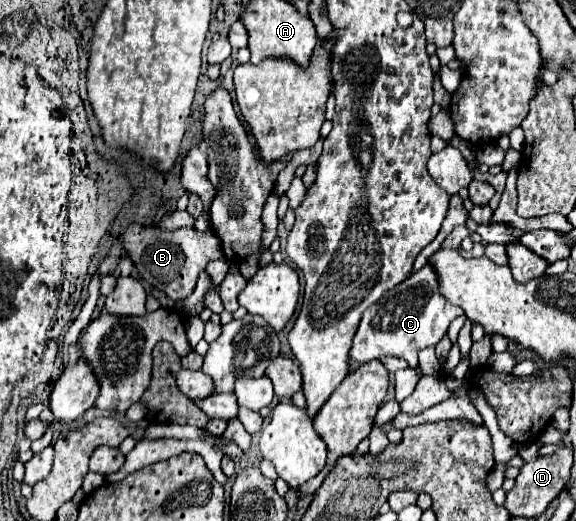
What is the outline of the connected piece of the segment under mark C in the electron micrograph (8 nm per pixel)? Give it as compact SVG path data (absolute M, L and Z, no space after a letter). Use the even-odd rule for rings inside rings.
M424 266L412 276L408 276L402 284L390 288L382 300L366 308L358 332L354 334L352 348L350 348L350 360L358 364L366 364L374 358L382 356L396 356L404 358L410 368L416 368L418 364L418 352L428 346L436 346L442 336L446 336L450 322L462 316L462 308L450 304L440 292L438 292L438 278L432 270L432 266Z

